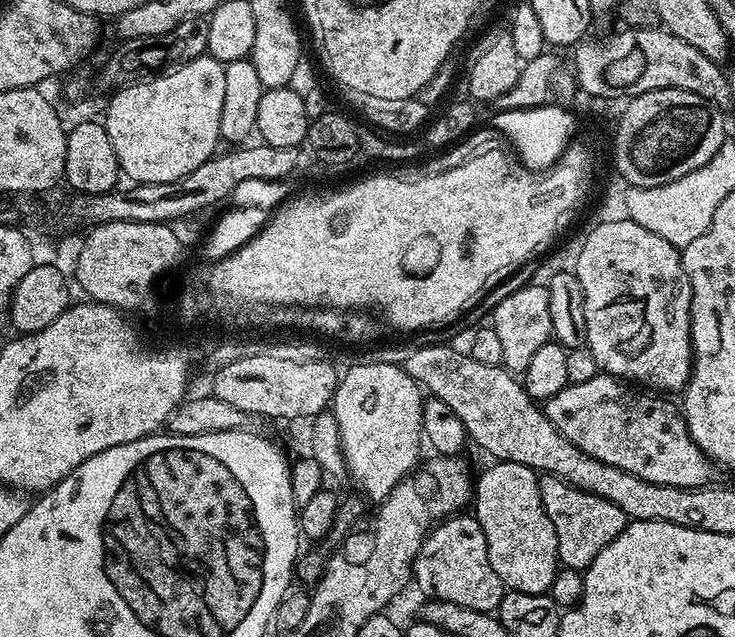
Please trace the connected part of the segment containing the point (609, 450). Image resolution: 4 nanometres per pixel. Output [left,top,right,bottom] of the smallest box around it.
[542,374,711,486]

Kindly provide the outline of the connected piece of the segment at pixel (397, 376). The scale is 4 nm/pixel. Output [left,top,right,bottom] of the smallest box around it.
[330,363,425,502]

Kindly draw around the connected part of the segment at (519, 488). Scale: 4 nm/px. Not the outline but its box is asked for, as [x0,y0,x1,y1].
[474,461,560,594]

